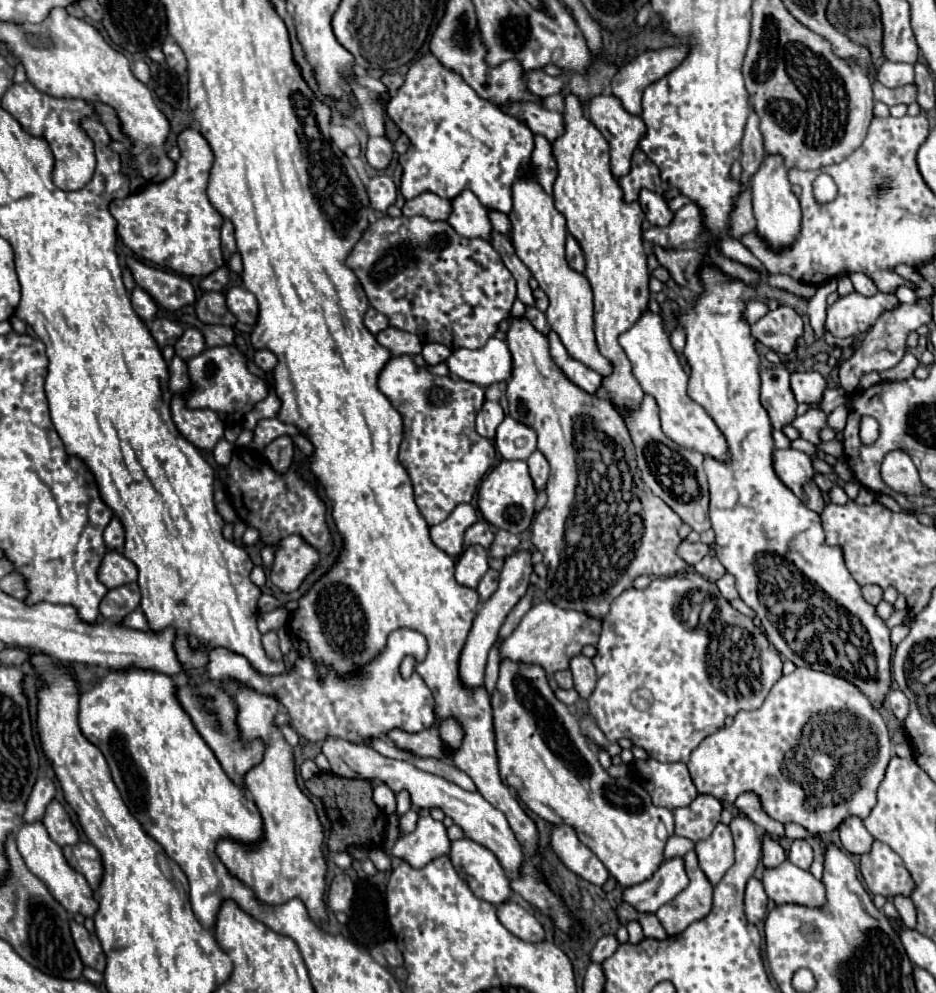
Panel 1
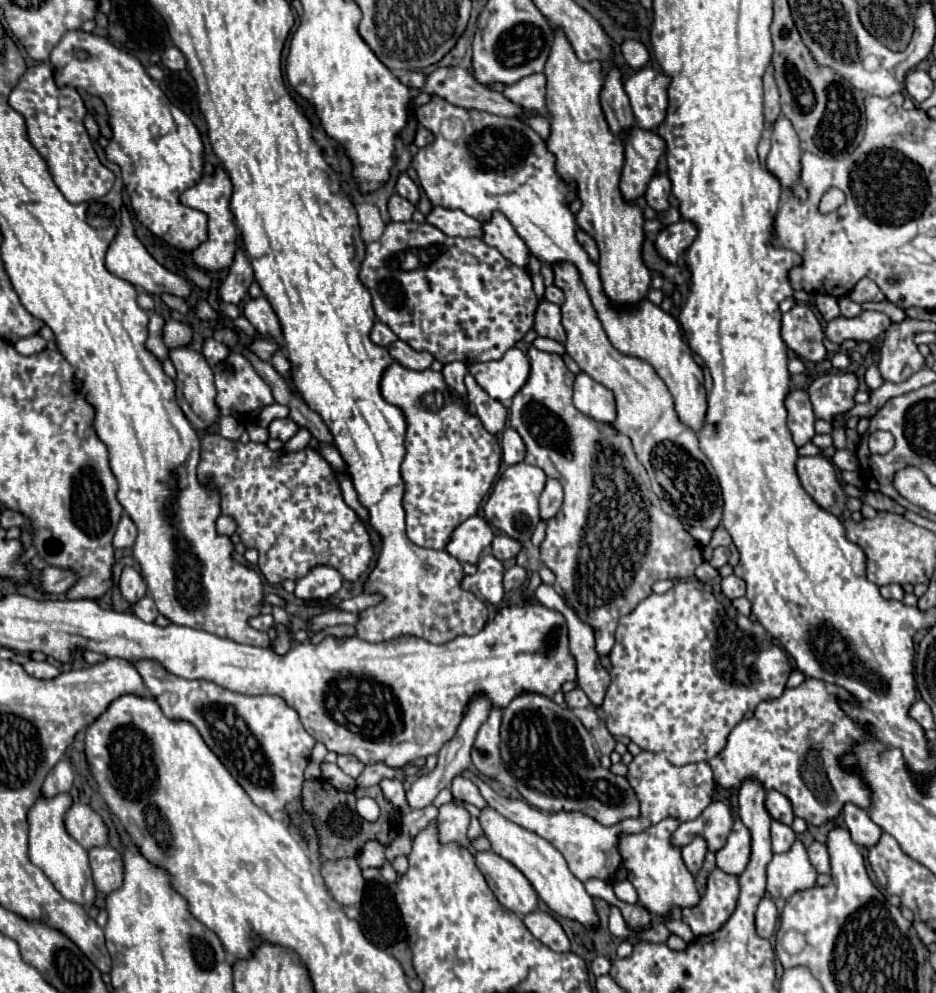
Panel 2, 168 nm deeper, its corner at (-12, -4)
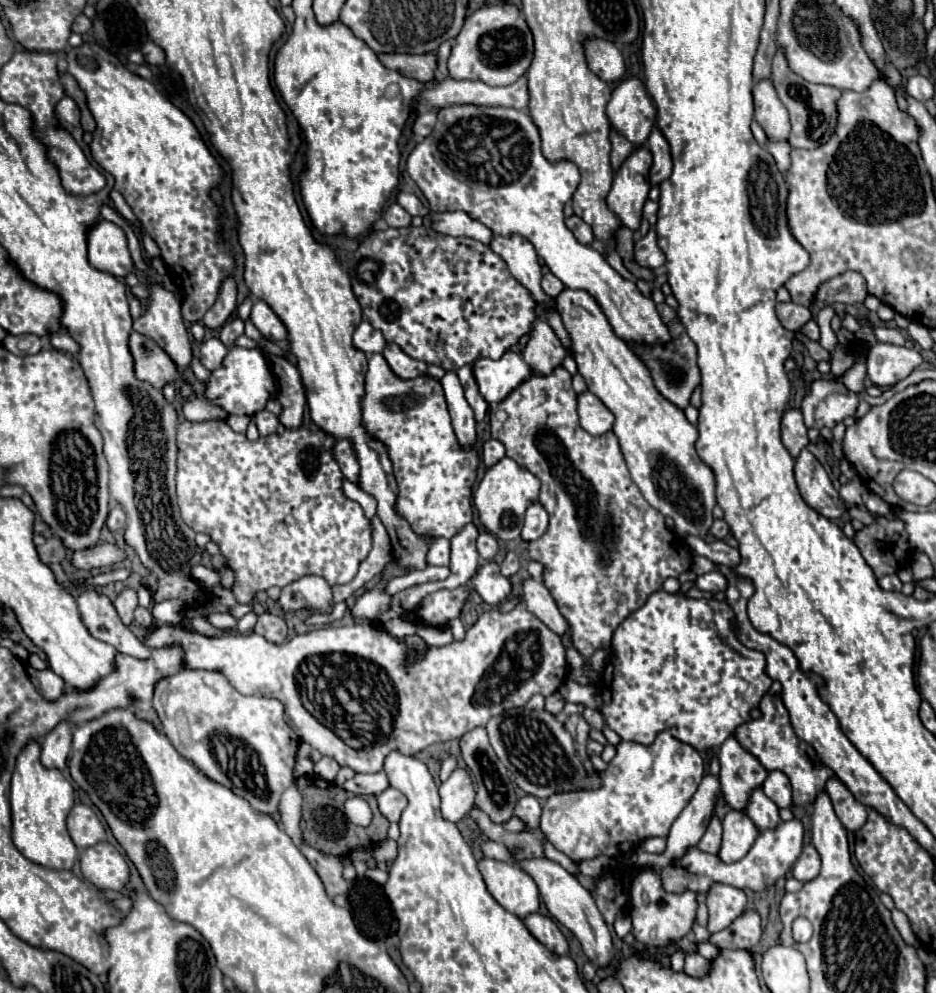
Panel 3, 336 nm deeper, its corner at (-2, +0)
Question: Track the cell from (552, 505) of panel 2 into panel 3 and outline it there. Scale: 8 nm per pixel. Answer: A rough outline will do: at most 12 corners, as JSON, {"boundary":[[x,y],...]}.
{"boundary":[[535,501],[525,515],[521,539],[539,539],[549,515]]}

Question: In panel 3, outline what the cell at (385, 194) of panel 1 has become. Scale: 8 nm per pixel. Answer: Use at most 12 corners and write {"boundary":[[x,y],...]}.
{"boundary":[[397,203],[385,209],[389,227],[411,225],[411,215]]}

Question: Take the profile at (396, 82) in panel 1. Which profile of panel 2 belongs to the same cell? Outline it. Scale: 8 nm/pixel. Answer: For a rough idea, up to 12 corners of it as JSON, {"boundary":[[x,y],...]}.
{"boundary":[[407,71],[401,83],[409,87],[423,87],[425,73]]}

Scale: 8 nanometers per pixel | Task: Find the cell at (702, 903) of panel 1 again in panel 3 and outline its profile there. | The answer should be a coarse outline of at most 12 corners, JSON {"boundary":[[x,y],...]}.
{"boundary":[[713,883],[707,931],[729,927],[747,899],[741,889]]}

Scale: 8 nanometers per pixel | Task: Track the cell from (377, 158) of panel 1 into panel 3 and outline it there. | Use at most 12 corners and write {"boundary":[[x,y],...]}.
{"boundary":[[399,191],[397,203],[409,213],[425,217],[429,211],[411,191]]}

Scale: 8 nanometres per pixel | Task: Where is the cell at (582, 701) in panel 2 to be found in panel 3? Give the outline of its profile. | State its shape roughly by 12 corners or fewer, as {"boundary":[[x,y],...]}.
{"boundary":[[557,691],[545,699],[545,709],[559,715],[565,699]]}

